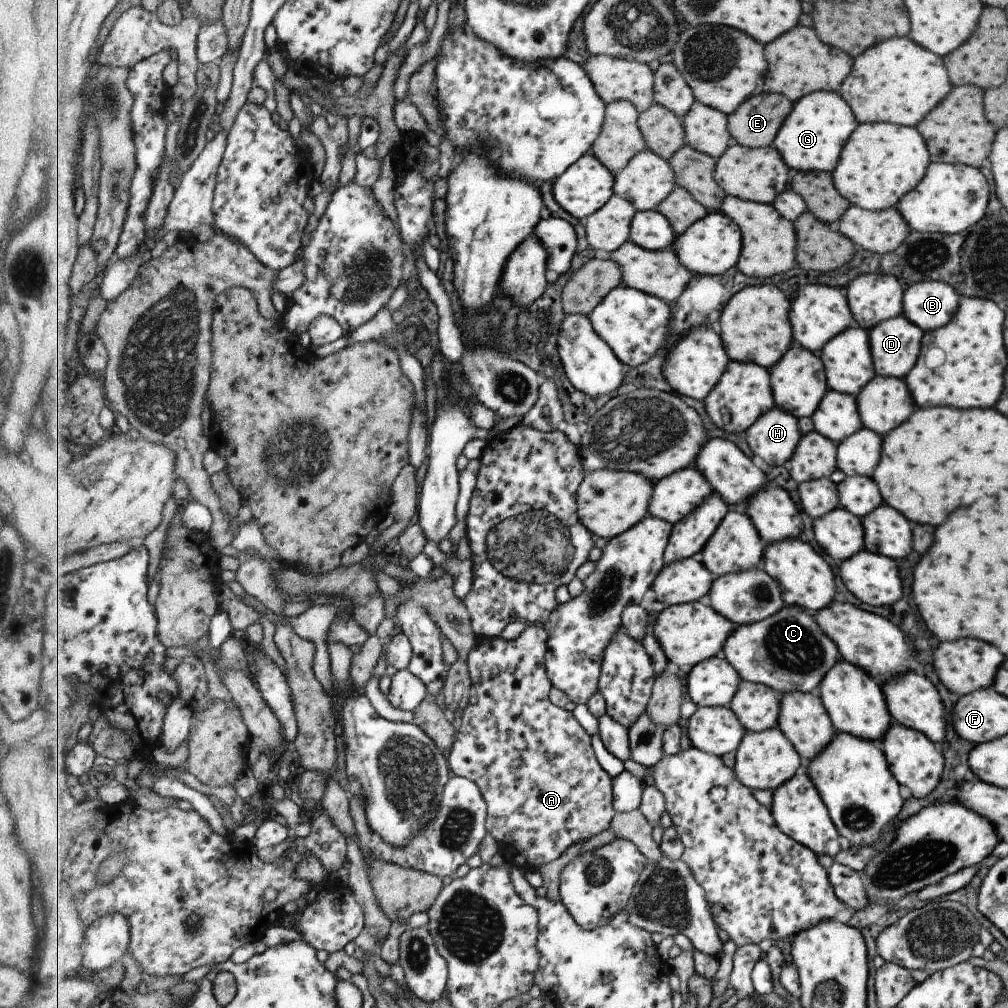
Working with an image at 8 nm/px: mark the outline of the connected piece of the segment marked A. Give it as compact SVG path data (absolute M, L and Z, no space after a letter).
M532 624L529 626L519 638L515 640L503 640L501 637L482 638L476 644L475 648L469 654L468 666L465 672L472 680L474 685L477 703L467 706L463 712L462 725L458 731L458 738L451 752L448 753L448 764L454 775L458 775L472 782L475 782L482 791L483 798L488 806L487 830L496 842L501 846L501 852L511 858L514 865L533 866L533 869L541 868L547 864L553 863L553 860L558 860L577 842L583 842L598 836L601 832L609 831L609 826L615 818L617 810L614 806L614 778L611 778L601 764L597 762L595 750L593 750L593 742L589 732L577 720L575 714L567 712L563 708L558 708L549 700L549 692L551 692L552 684L548 679L547 674L547 644L549 642L549 632L545 630L543 624Z

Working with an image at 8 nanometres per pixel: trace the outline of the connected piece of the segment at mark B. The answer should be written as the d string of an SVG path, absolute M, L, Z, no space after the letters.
M921 281L905 287L902 316L923 333L937 330L953 318L960 295L943 282Z

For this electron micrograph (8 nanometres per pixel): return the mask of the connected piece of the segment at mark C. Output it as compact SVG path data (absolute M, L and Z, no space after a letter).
M786 605L766 620L739 625L723 646L722 656L742 675L743 681L771 686L784 695L817 691L825 674L839 662L837 652L837 644L823 634L807 608Z

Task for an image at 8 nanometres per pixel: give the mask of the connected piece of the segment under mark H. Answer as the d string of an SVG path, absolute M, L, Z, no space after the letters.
M778 406L759 418L745 433L754 455L773 467L787 466L803 435L797 416Z

